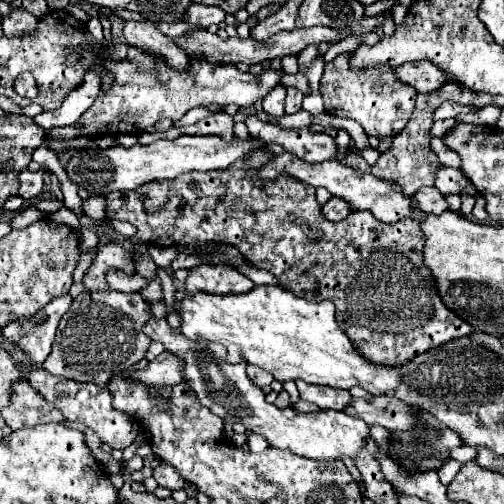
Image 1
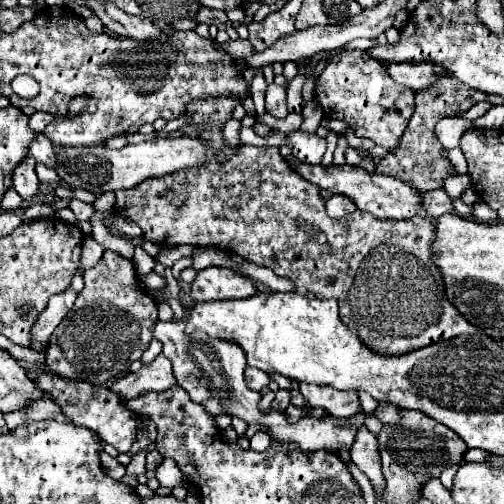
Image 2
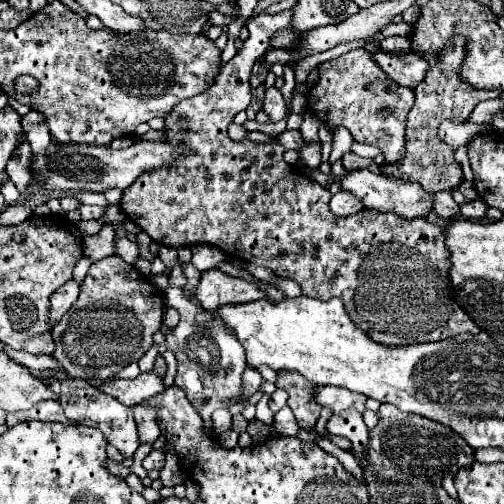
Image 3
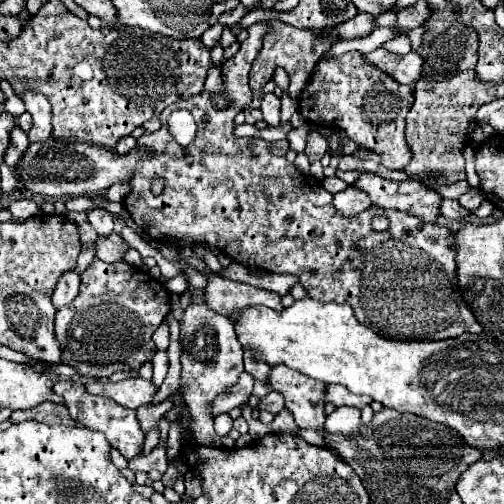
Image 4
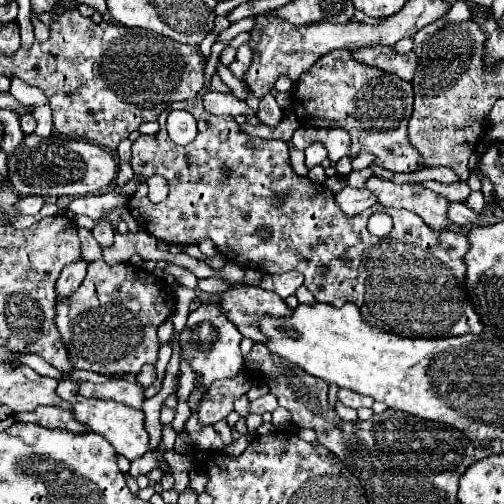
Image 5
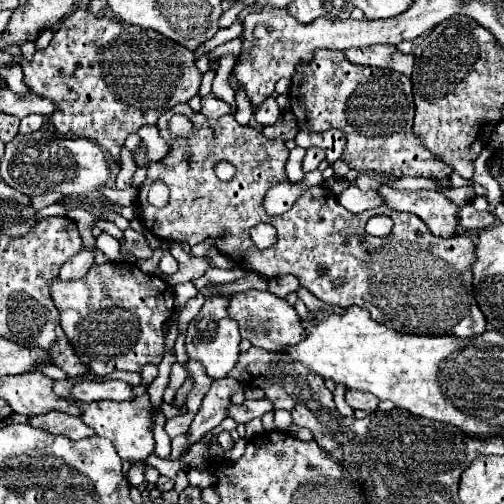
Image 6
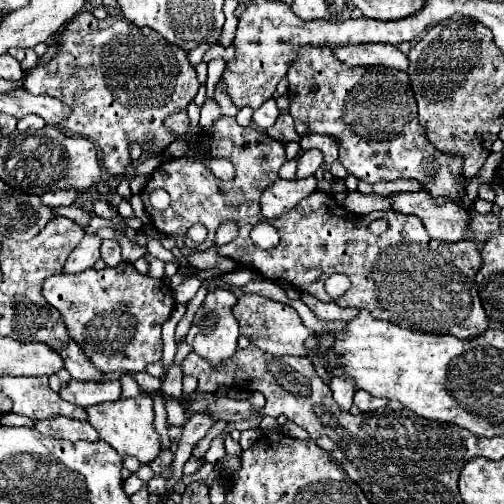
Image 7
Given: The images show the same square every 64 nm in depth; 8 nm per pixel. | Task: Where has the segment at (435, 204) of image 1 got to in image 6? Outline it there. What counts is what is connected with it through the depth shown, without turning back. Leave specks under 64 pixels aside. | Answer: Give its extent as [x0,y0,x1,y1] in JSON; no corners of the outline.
[460,204,496,230]

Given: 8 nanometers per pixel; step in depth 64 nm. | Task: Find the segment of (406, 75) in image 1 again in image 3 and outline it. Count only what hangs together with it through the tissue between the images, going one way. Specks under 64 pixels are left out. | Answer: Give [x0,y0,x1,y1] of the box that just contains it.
[372,50,428,88]

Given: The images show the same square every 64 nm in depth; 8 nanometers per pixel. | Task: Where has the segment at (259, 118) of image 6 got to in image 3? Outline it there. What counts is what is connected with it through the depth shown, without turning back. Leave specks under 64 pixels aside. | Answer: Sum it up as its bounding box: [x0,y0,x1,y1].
[262,88,286,122]

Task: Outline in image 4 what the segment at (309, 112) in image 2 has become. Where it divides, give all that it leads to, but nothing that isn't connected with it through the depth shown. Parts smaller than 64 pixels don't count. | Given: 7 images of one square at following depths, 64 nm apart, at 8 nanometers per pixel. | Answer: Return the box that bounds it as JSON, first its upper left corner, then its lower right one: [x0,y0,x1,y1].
[304,132,328,162]

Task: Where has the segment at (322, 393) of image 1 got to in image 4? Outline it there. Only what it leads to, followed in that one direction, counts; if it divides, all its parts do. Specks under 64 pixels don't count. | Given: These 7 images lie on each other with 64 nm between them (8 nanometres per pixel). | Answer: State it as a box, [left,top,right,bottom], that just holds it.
[326,386,372,408]

